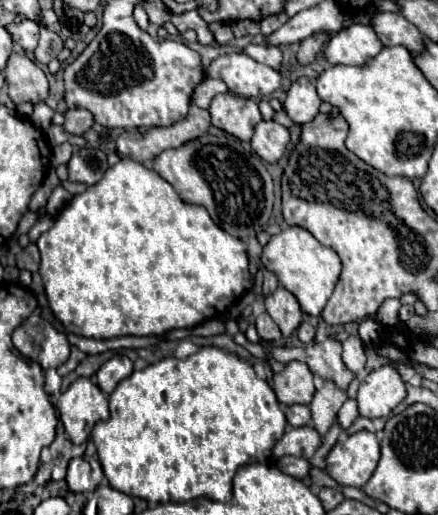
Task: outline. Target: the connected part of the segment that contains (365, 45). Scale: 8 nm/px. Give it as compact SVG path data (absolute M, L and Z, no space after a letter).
M352 24L330 38L324 56L330 64L360 66L370 62L382 48L384 44L370 24Z

